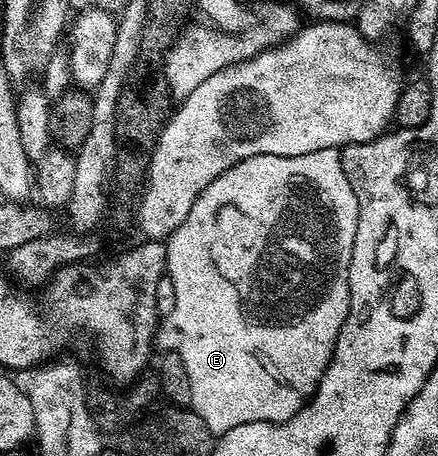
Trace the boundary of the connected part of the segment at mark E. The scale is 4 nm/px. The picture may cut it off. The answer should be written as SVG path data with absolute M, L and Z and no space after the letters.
M325 149L312 151L308 155L256 155L252 159L244 159L236 163L224 175L220 175L192 203L192 211L180 227L165 242L166 268L171 289L174 290L172 311L164 314L166 321L160 325L160 333L166 336L167 350L179 353L184 359L184 368L188 370L188 383L192 383L192 399L190 405L194 412L204 419L211 434L221 435L232 427L240 427L240 423L249 421L287 421L292 419L306 406L328 363L334 354L336 339L344 327L344 319L348 315L350 292L348 291L348 271L352 259L352 243L356 239L356 223L358 222L358 204L352 191L352 183L348 183L348 175L344 175L342 155L339 150Z

